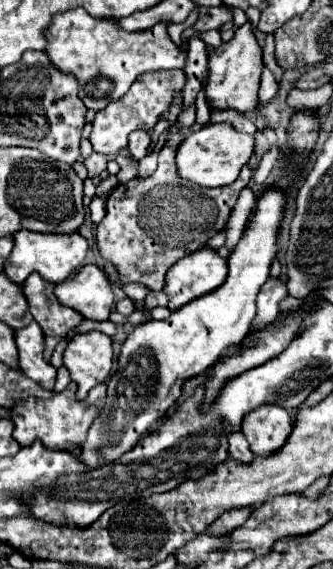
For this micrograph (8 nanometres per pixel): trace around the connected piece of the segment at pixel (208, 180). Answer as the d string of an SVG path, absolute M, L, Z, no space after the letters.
M209 123L199 131L193 131L177 151L179 175L201 187L223 187L231 185L241 167L251 159L255 151L255 139L247 133L237 131L231 123Z

